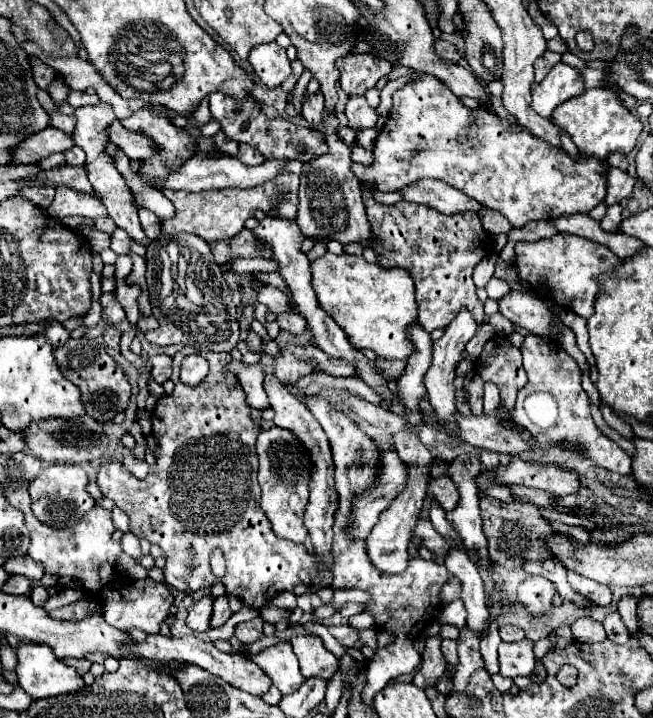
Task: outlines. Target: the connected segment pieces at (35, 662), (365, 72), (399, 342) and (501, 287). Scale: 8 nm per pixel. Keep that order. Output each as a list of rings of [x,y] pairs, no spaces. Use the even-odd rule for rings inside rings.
[[[26,643],[18,649],[18,683],[32,699],[66,695],[84,687],[76,669],[64,665],[50,647]]]
[[[356,53],[342,57],[342,61],[338,61],[338,69],[342,69],[340,87],[348,97],[352,97],[364,95],[370,87],[376,87],[378,79],[392,71],[392,65],[372,53]]]
[[[326,253],[312,261],[312,287],[318,305],[346,331],[358,349],[372,349],[384,359],[406,359],[412,343],[406,339],[406,327],[416,319],[414,283],[402,267],[380,267],[358,255]]]
[[[490,279],[488,285],[486,285],[486,291],[488,291],[488,297],[490,299],[500,299],[508,293],[508,281],[506,279]]]

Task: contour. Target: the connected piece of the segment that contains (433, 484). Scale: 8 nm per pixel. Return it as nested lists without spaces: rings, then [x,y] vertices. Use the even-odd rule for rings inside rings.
[[[440,477],[438,481],[430,481],[430,491],[434,493],[434,499],[446,509],[452,511],[458,505],[458,487],[448,479]]]

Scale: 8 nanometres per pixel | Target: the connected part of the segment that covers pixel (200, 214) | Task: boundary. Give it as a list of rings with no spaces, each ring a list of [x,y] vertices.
[[[286,171],[282,173],[282,177],[278,179],[286,179],[286,191],[278,185],[274,185],[272,181],[268,181],[266,185],[258,185],[258,189],[214,189],[214,191],[202,191],[202,193],[186,193],[186,191],[170,191],[164,189],[162,193],[174,203],[176,207],[176,217],[172,219],[162,219],[160,227],[162,233],[166,235],[174,235],[174,233],[194,233],[202,239],[206,239],[208,243],[216,243],[216,241],[230,241],[236,233],[244,229],[246,219],[253,217],[256,209],[270,213],[274,207],[274,197],[278,195],[282,201],[288,201],[288,215],[296,215],[298,211],[298,175]]]

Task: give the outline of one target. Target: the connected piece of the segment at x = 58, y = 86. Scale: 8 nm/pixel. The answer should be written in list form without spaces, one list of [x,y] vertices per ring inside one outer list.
[[[54,81],[52,85],[50,85],[50,95],[52,95],[52,99],[54,99],[54,103],[58,105],[60,101],[64,101],[66,99],[66,95],[68,95],[68,85],[66,83],[62,83],[62,81]]]

